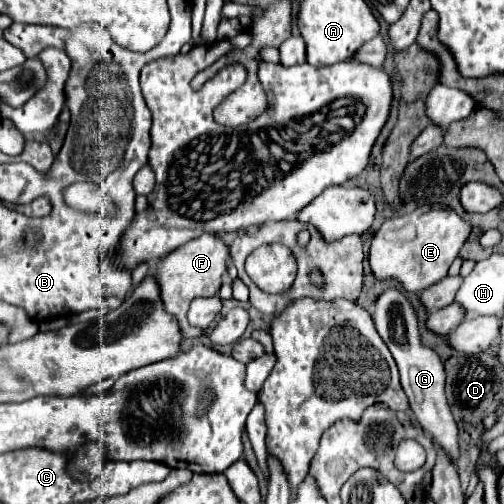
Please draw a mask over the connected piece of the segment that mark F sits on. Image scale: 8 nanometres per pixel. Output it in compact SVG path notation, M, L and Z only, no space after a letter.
M203 234L195 240L179 246L171 254L167 254L167 258L157 262L155 276L157 276L159 286L161 286L163 304L165 304L167 312L173 314L179 320L179 324L183 328L183 334L187 338L197 338L197 336L205 334L199 328L191 328L189 322L187 322L187 310L189 310L191 300L197 298L197 296L215 296L219 292L219 288L223 284L223 276L227 274L229 258L231 258L229 246L219 236Z

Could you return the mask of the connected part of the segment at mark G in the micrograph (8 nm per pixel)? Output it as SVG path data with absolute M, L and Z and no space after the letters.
M387 288L377 300L373 302L373 322L377 326L379 336L391 350L399 374L401 374L401 386L409 398L409 406L413 410L415 420L421 424L421 428L431 434L431 438L447 450L451 460L457 460L457 424L453 420L451 408L445 398L445 366L441 358L431 350L429 346L423 346L421 332L419 332L419 320L413 304L407 300L407 296L399 288Z

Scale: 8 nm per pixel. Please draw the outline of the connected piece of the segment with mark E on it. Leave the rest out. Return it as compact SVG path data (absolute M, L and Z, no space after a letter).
M449 206L419 208L401 218L389 218L383 222L371 242L371 272L381 280L395 280L395 284L403 290L423 292L447 276L449 266L459 256L459 250L463 248L463 242L469 238L469 234L471 224L459 218Z

